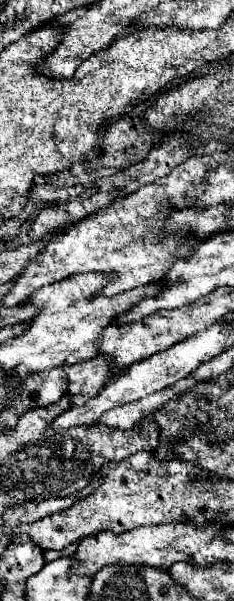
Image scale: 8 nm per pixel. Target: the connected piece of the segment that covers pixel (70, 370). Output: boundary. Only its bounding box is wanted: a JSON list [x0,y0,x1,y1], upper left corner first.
[63,359,113,399]

